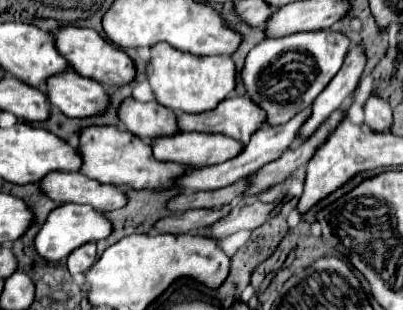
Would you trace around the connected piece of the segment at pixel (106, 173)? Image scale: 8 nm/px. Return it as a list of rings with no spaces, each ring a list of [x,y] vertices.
[[[91,125],[83,127],[77,133],[77,151],[83,159],[81,173],[107,185],[121,185],[129,183],[133,189],[157,189],[157,187],[171,187],[173,179],[179,177],[185,167],[175,163],[157,161],[151,153],[151,145],[129,131],[123,131],[115,125]]]

